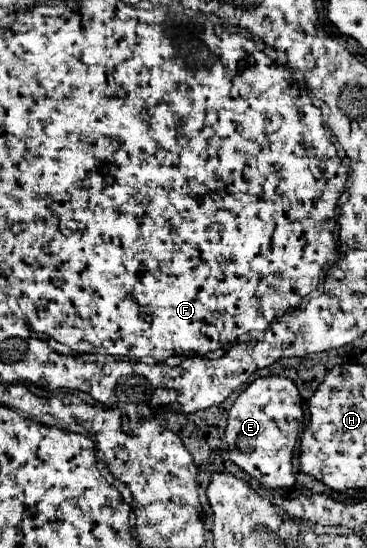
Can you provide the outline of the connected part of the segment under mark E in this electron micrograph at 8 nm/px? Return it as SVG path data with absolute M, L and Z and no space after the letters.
M258 377L238 395L228 413L226 441L230 461L264 489L290 489L294 485L292 457L302 431L304 407L296 385L286 377Z

